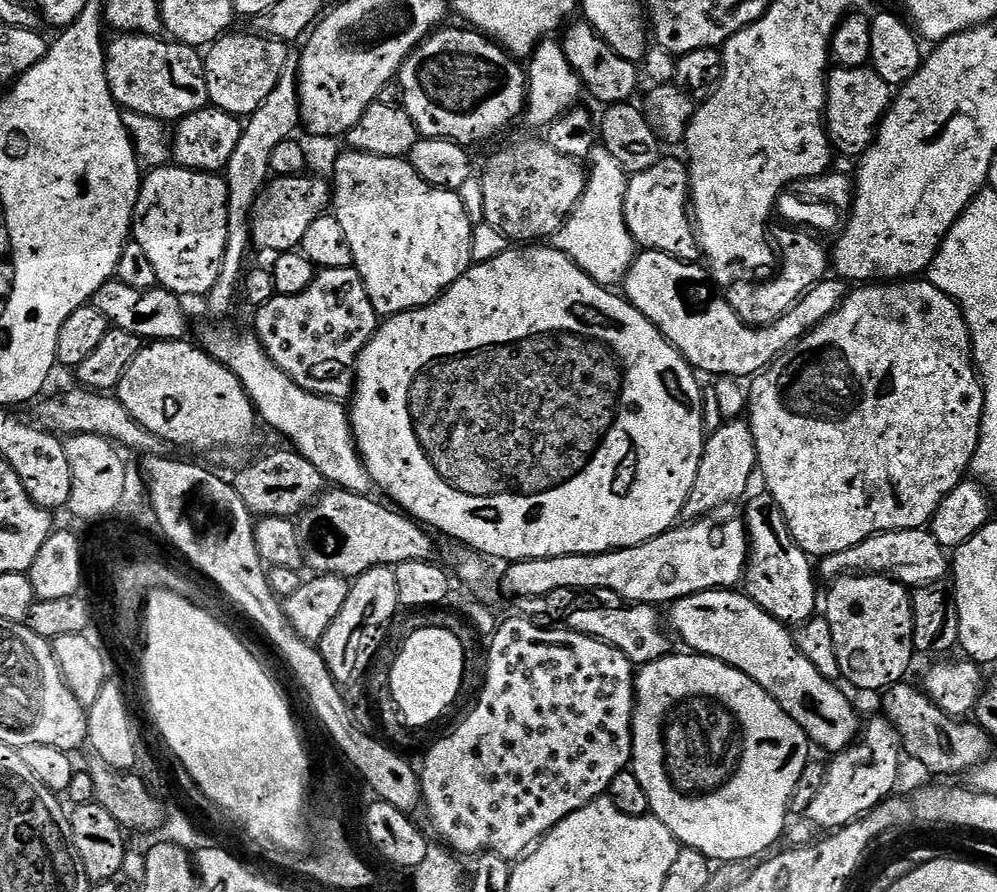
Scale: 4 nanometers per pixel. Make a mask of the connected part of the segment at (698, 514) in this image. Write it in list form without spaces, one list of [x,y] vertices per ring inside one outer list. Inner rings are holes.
[[[744,418],[730,420],[721,425],[713,436],[711,433],[705,439],[704,457],[698,466],[698,478],[694,478],[694,486],[690,490],[688,501],[684,503],[682,516],[685,521],[711,517],[719,513],[716,512],[719,508],[724,508],[735,500],[743,501],[749,495],[748,483],[752,480],[752,472],[754,476],[758,468],[752,427]]]

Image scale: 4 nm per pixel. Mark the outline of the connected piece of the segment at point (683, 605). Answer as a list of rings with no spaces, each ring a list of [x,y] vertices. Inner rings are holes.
[[[713,590],[683,596],[671,605],[670,611],[673,628],[671,631],[676,631],[684,639],[684,644],[688,647],[685,649],[701,656],[712,656],[723,664],[742,670],[750,679],[758,682],[758,686],[771,694],[778,706],[782,706],[782,710],[786,710],[786,714],[790,714],[790,718],[794,718],[794,722],[802,726],[802,730],[815,747],[817,744],[818,747],[825,748],[828,754],[835,754],[856,743],[862,731],[862,719],[860,720],[859,714],[856,713],[855,706],[848,701],[847,694],[839,688],[841,685],[818,674],[814,662],[810,662],[810,658],[806,658],[798,650],[793,633],[770,614],[766,614],[766,610],[759,608],[743,591]]]

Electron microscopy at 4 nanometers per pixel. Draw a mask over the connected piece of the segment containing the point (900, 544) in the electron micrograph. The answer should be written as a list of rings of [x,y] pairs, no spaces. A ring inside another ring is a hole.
[[[927,527],[883,532],[871,536],[858,542],[858,546],[850,546],[850,550],[842,550],[838,554],[823,557],[818,564],[818,576],[821,581],[831,582],[853,574],[871,574],[890,576],[912,590],[939,585],[943,581],[940,579],[943,576],[945,579],[949,572],[949,553]]]

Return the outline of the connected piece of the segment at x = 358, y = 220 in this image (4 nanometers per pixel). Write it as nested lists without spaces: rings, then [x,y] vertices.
[[[344,150],[344,153],[336,160],[334,215],[336,221],[340,223],[342,230],[346,234],[346,242],[350,242],[352,263],[359,270],[360,276],[364,280],[366,294],[370,294],[370,302],[374,306],[377,317],[387,318],[389,316],[396,316],[399,312],[412,312],[416,308],[425,308],[427,304],[433,304],[440,297],[440,293],[445,292],[455,280],[462,278],[462,274],[466,274],[474,263],[472,259],[472,230],[474,225],[470,222],[470,218],[466,218],[466,210],[460,201],[459,191],[435,188],[432,184],[427,184],[416,173],[412,163],[399,156],[379,156],[369,152]]]

